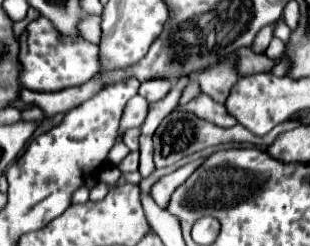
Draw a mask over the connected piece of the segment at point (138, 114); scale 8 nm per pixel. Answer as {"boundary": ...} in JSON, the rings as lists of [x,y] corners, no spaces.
{"boundary":[[[135,95],[129,103],[127,103],[127,107],[125,107],[125,111],[123,111],[123,117],[121,117],[121,129],[119,129],[119,137],[117,137],[117,141],[121,141],[121,133],[125,131],[125,129],[129,129],[129,127],[135,127],[135,125],[141,125],[143,121],[145,121],[145,117],[147,117],[147,101],[145,99],[141,99],[139,95]]]}

